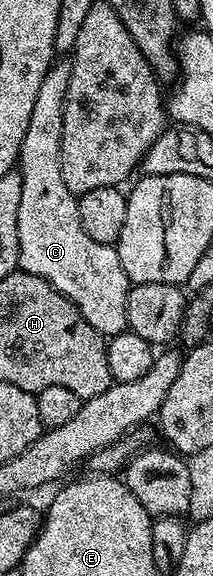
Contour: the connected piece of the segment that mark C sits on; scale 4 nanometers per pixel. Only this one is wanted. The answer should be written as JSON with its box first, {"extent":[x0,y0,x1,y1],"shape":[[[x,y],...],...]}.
{"extent":[19,61,131,337],"shape":[[[57,61],[43,77],[43,85],[39,85],[39,94],[35,97],[35,105],[31,109],[31,121],[27,121],[27,133],[23,133],[23,145],[19,156],[19,170],[23,181],[23,197],[19,197],[19,257],[20,270],[31,273],[35,277],[43,277],[59,293],[72,301],[83,313],[83,317],[97,331],[106,337],[112,337],[126,330],[127,297],[131,286],[127,273],[119,261],[119,253],[112,243],[91,241],[87,233],[83,233],[83,221],[79,221],[77,208],[78,196],[67,189],[67,181],[63,181],[61,168],[61,142],[63,141],[63,113],[67,89],[71,85],[72,62]]]}

